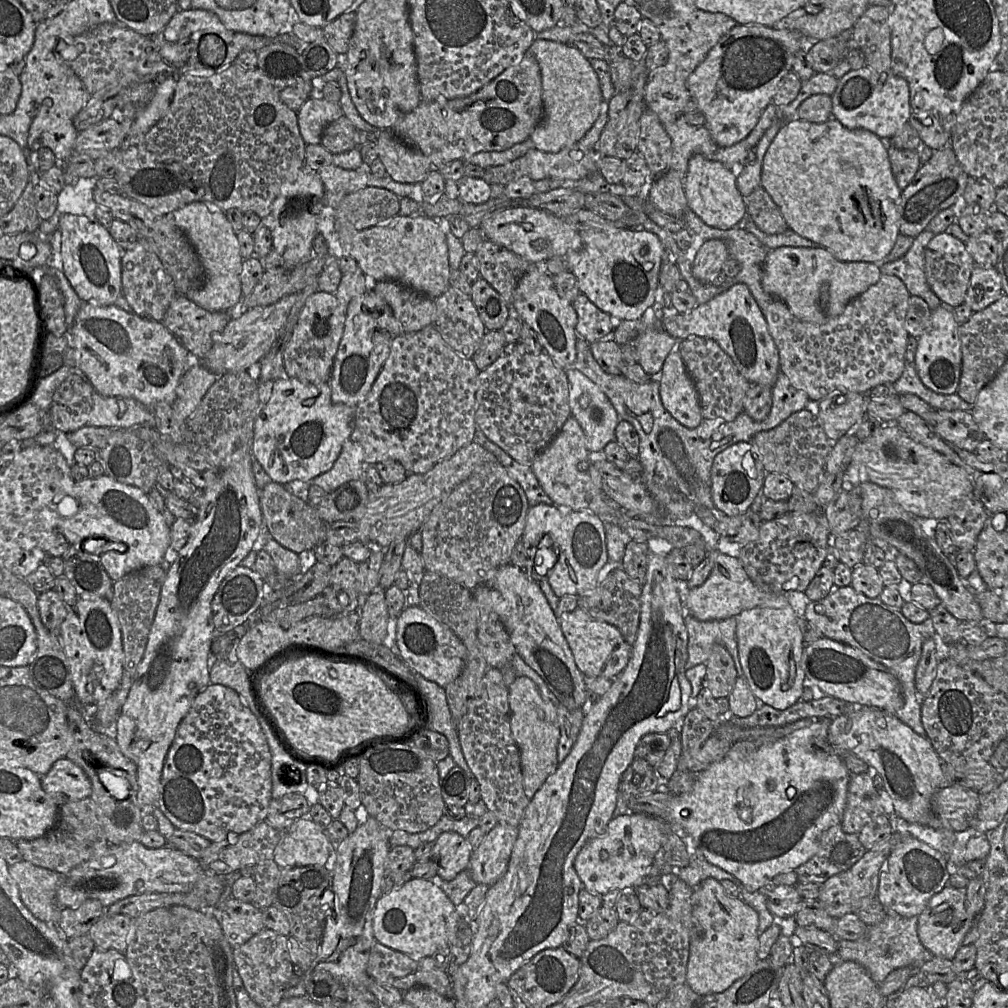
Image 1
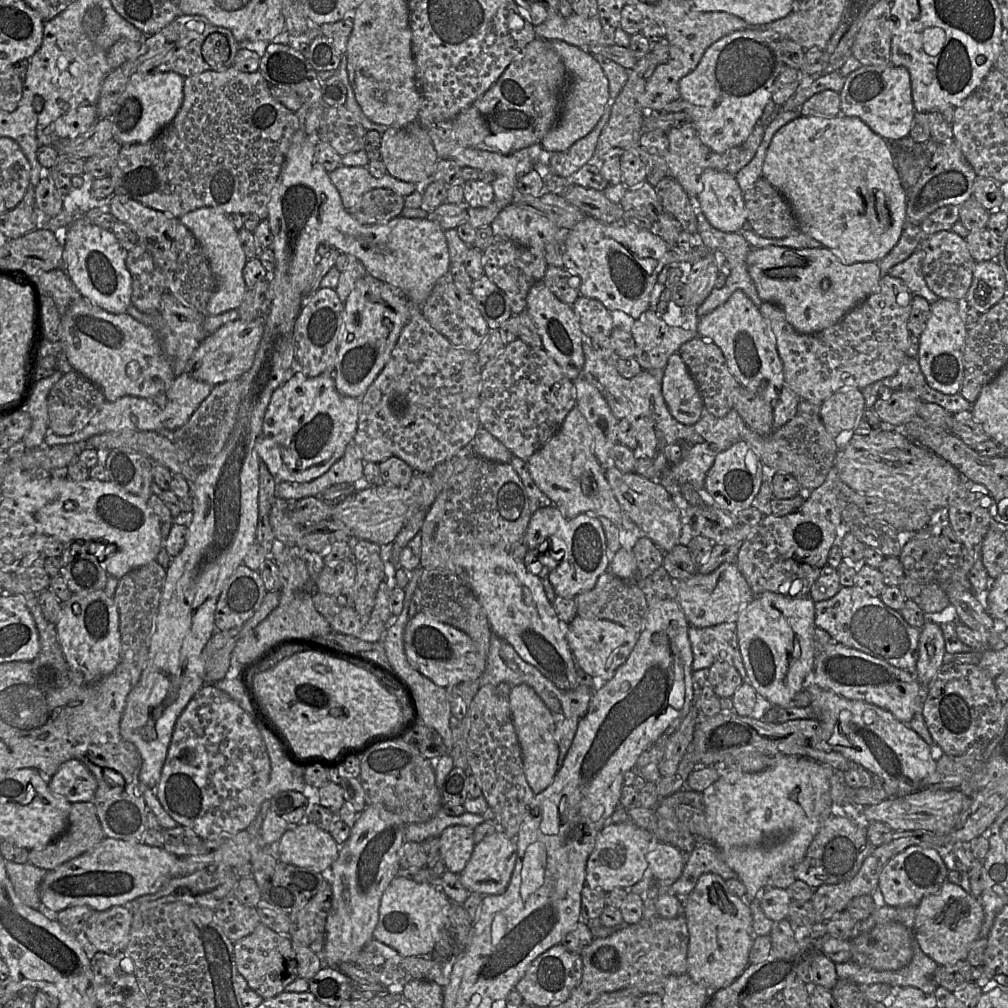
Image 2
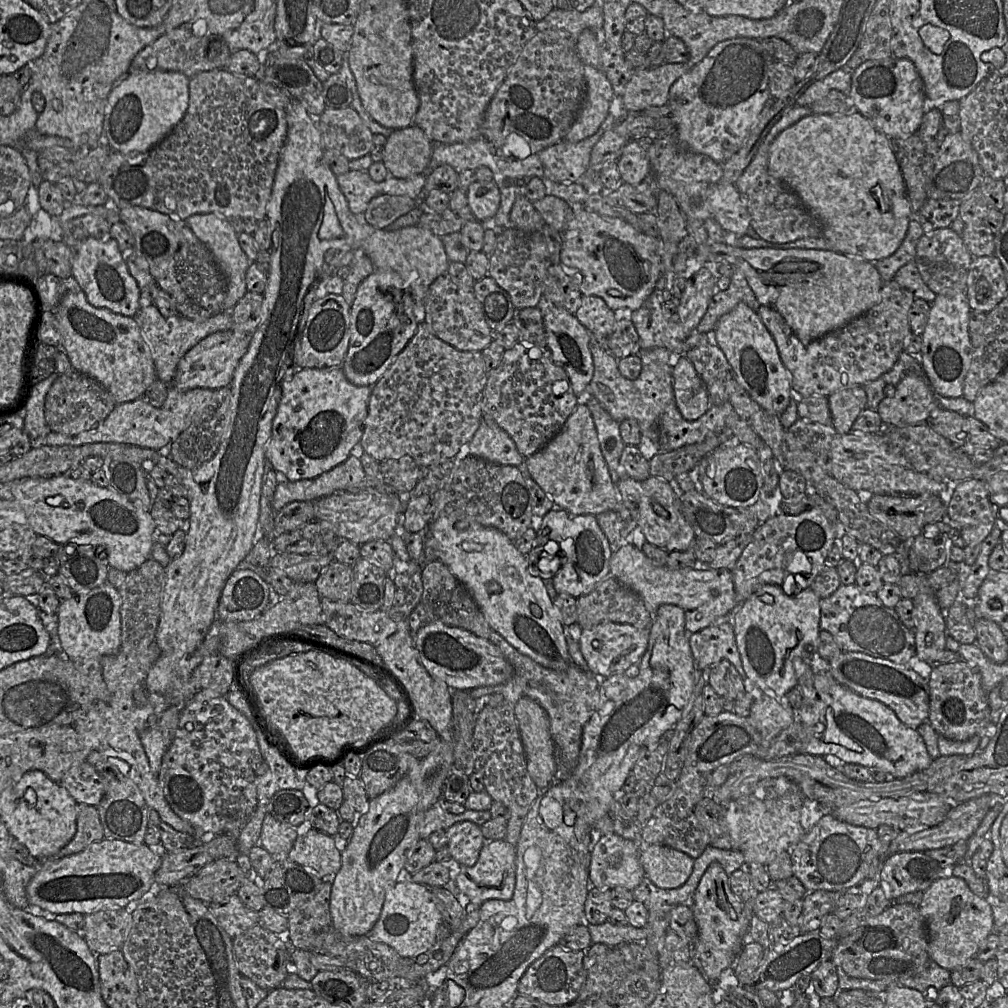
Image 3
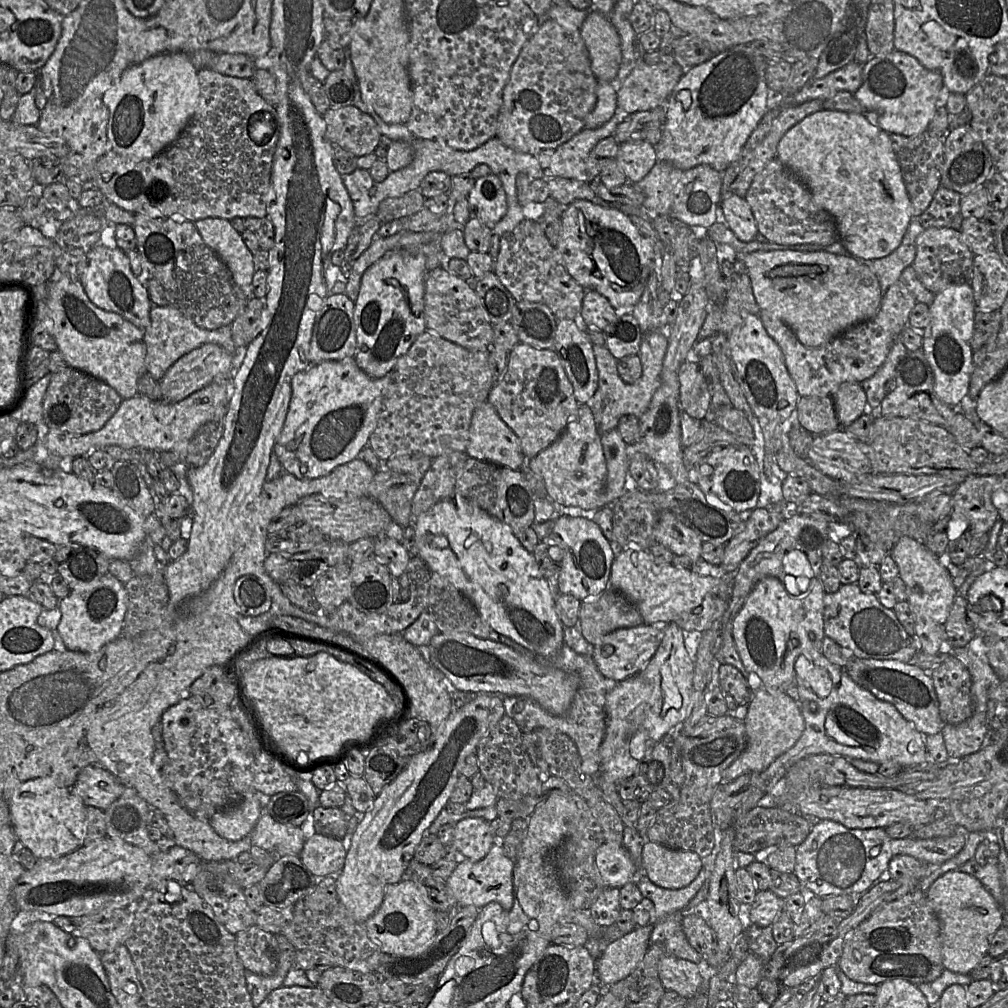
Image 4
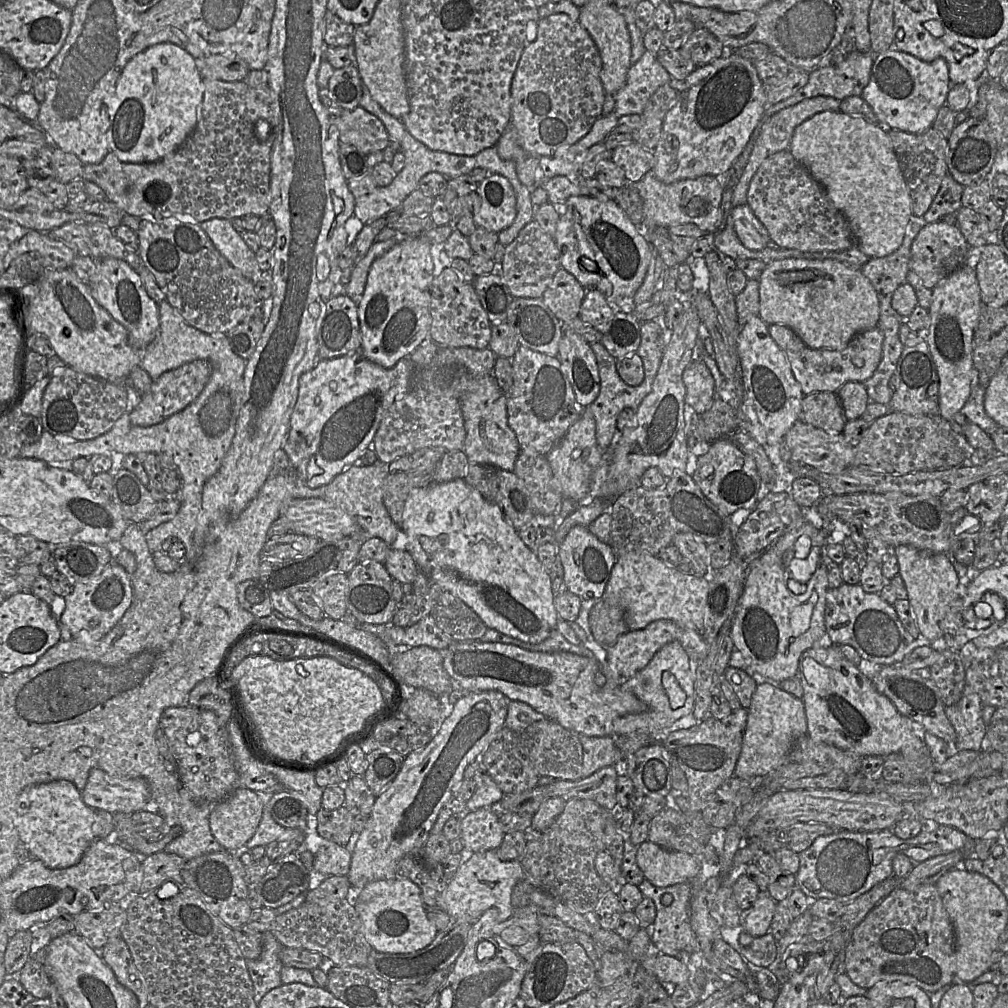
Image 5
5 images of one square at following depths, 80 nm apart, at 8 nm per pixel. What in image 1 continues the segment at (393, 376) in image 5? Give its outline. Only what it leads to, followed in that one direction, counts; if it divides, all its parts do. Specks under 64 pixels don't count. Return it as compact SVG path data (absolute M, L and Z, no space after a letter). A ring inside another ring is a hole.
M281 377L274 380L268 401L255 417L253 458L276 483L309 484L333 467L343 443L350 438L354 415L355 407L332 402L329 382L314 385L298 378Z

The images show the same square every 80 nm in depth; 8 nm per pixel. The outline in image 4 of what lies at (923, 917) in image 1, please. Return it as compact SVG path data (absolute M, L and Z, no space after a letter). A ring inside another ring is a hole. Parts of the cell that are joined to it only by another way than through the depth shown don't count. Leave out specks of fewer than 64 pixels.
M949 871L939 876L927 890L926 898L940 923L944 969L970 974L987 954L995 932L1003 926L1001 905L978 879L960 871Z

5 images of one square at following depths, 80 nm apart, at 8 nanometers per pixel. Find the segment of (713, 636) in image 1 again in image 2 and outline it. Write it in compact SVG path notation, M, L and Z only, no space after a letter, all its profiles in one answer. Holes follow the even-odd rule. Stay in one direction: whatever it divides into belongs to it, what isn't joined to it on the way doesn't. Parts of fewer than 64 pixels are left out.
M735 617L714 626L688 626L688 638L693 654L692 669L708 669L716 660L732 662L742 683L749 683L737 642Z

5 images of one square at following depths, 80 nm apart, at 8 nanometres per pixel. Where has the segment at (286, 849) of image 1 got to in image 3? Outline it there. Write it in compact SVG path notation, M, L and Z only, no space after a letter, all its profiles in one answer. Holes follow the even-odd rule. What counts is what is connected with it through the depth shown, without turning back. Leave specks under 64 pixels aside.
M312 828L302 836L298 836L288 859L311 869L318 877L340 870L342 865L342 851L334 837Z

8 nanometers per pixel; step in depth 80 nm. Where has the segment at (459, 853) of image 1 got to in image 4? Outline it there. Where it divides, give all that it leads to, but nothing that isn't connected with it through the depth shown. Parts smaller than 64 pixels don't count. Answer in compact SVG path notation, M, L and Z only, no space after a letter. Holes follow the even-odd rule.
M464 818L455 824L453 844L467 860L482 860L497 841L490 822L483 818Z

